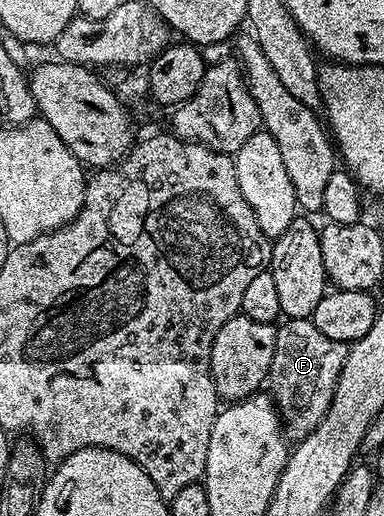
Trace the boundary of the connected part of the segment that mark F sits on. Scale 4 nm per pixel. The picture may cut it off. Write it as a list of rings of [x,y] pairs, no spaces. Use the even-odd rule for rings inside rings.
[[[288,318],[278,327],[269,375],[269,393],[275,399],[288,439],[303,438],[313,432],[317,424],[321,424],[325,412],[329,412],[348,349],[348,343],[334,342],[329,340],[329,336],[321,336],[310,318]]]

